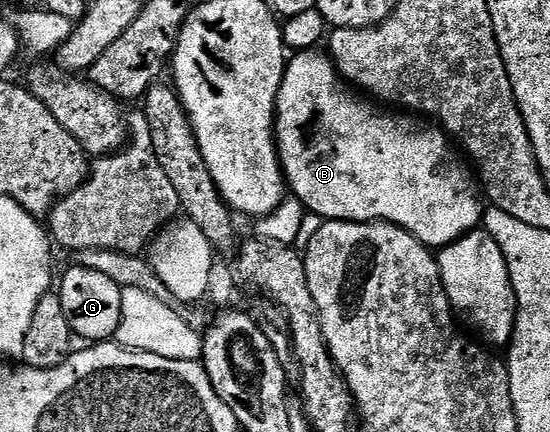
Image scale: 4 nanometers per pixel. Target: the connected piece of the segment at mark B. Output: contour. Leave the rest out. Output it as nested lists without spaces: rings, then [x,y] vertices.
[[[317,50],[298,51],[286,63],[285,77],[277,95],[277,114],[275,117],[277,155],[281,158],[281,170],[285,173],[285,178],[292,195],[300,199],[312,215],[321,217],[322,221],[354,220],[360,224],[368,224],[370,222],[398,224],[400,228],[407,229],[420,244],[425,245],[430,250],[440,250],[447,244],[454,244],[461,236],[474,231],[482,223],[483,204],[479,199],[479,192],[475,187],[475,180],[471,175],[470,169],[468,167],[465,169],[457,160],[453,160],[449,164],[448,158],[445,157],[446,137],[436,127],[433,127],[434,129],[424,128],[423,125],[416,124],[413,120],[396,120],[393,116],[384,116],[383,113],[376,112],[371,105],[364,104],[360,100],[360,98],[362,99],[360,95],[357,95],[357,97],[352,96],[349,92],[345,92],[346,85],[343,83],[341,77],[337,75],[336,68],[333,67],[332,63],[324,55],[321,57],[319,52]]]

